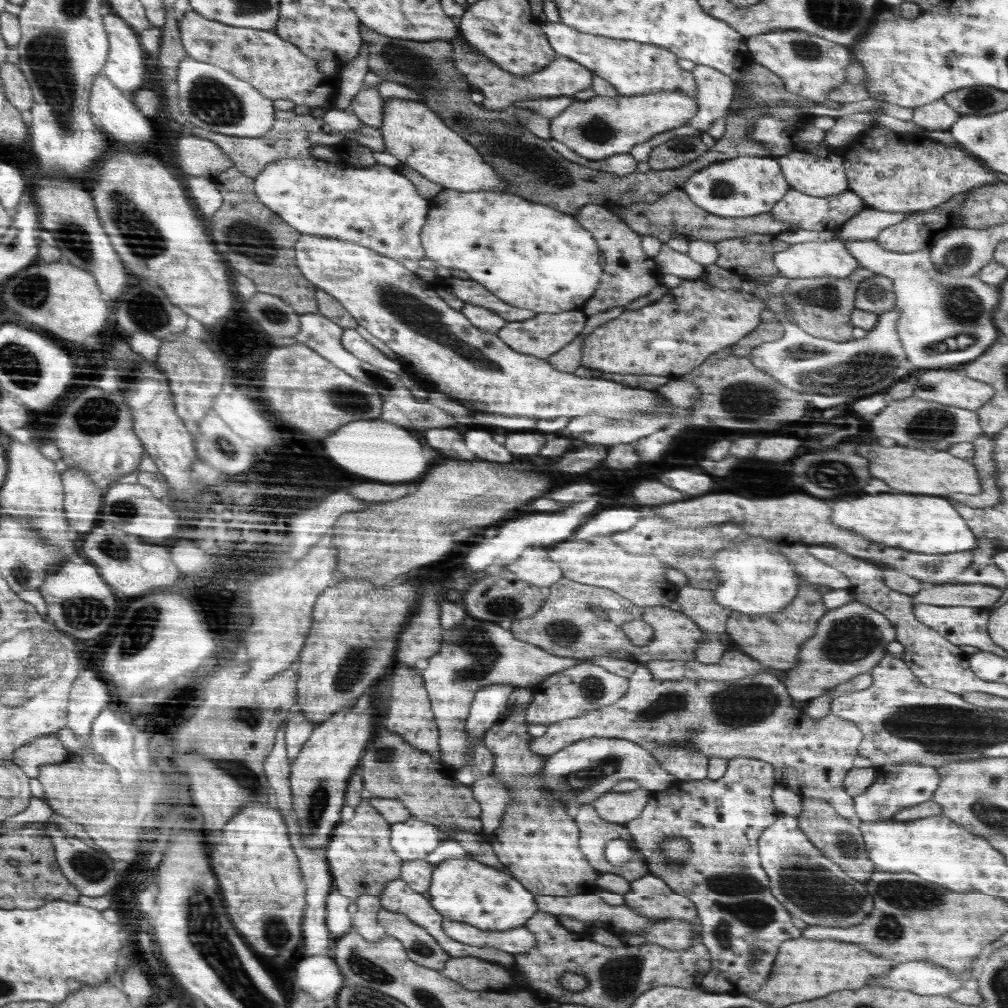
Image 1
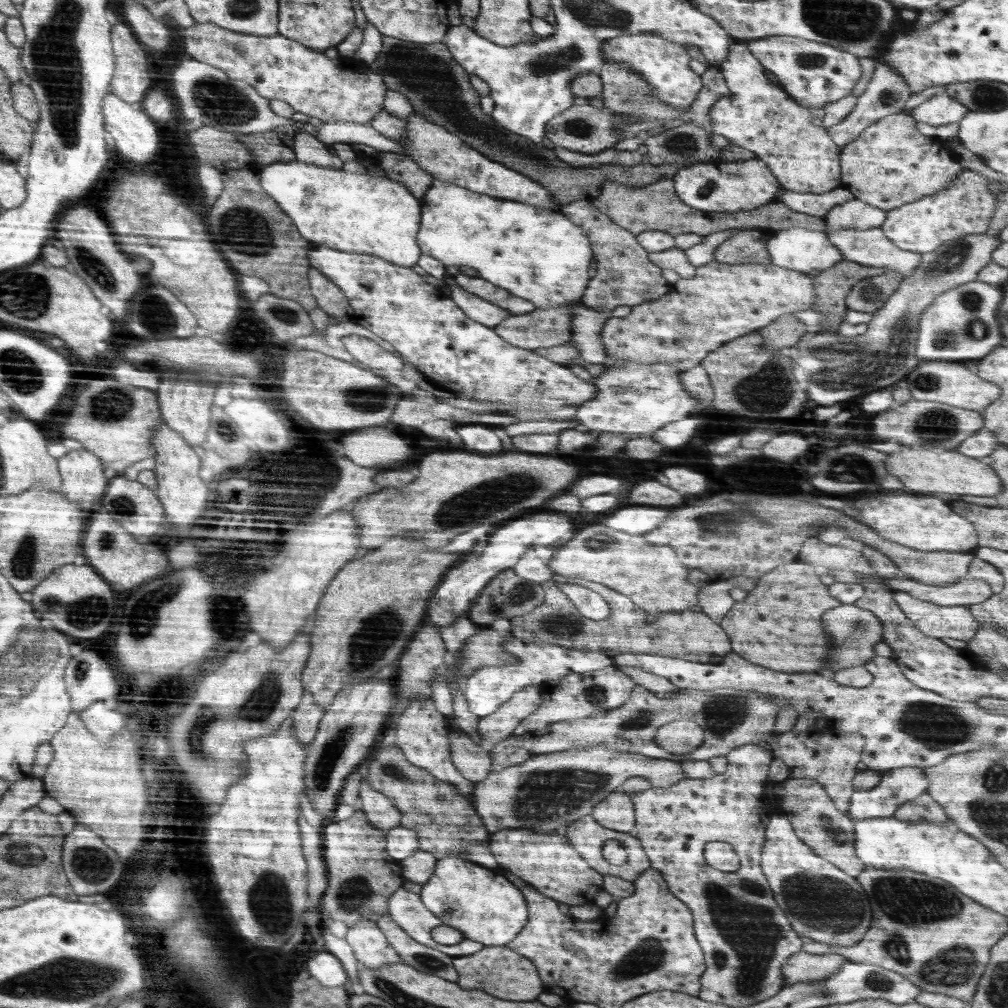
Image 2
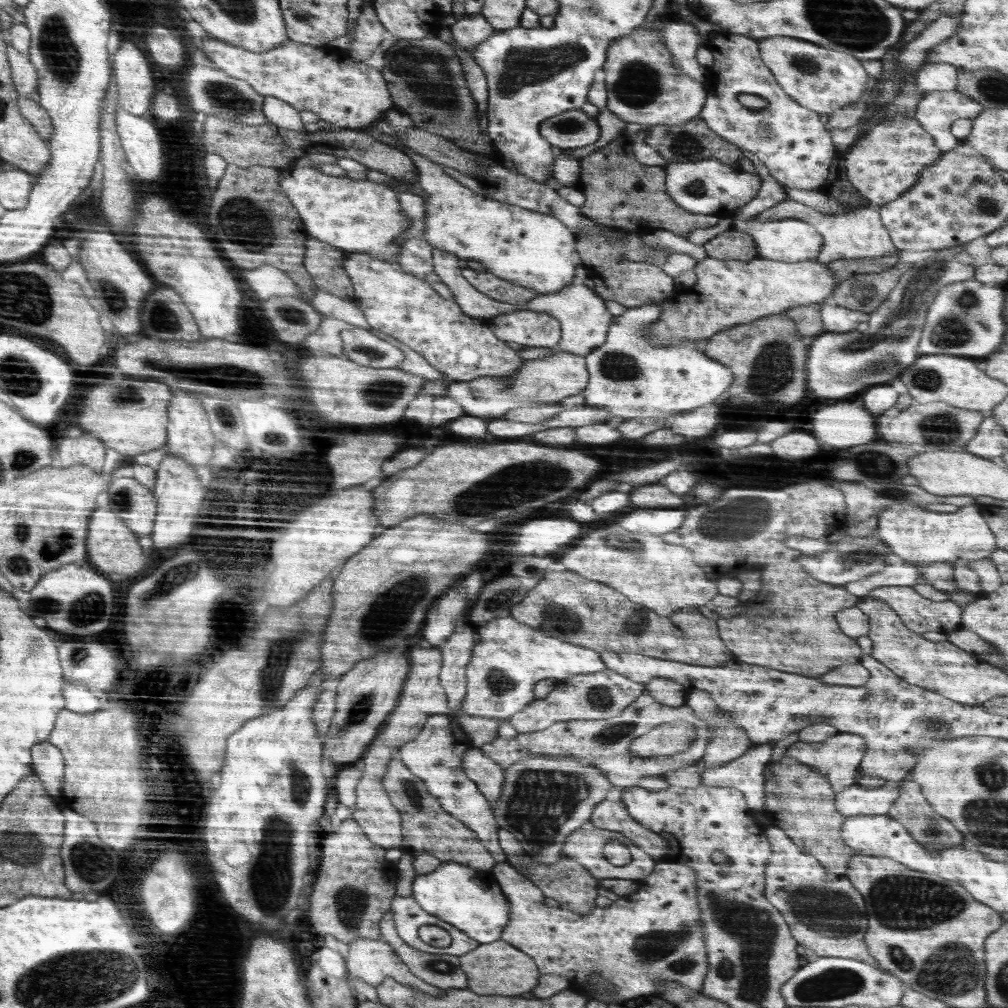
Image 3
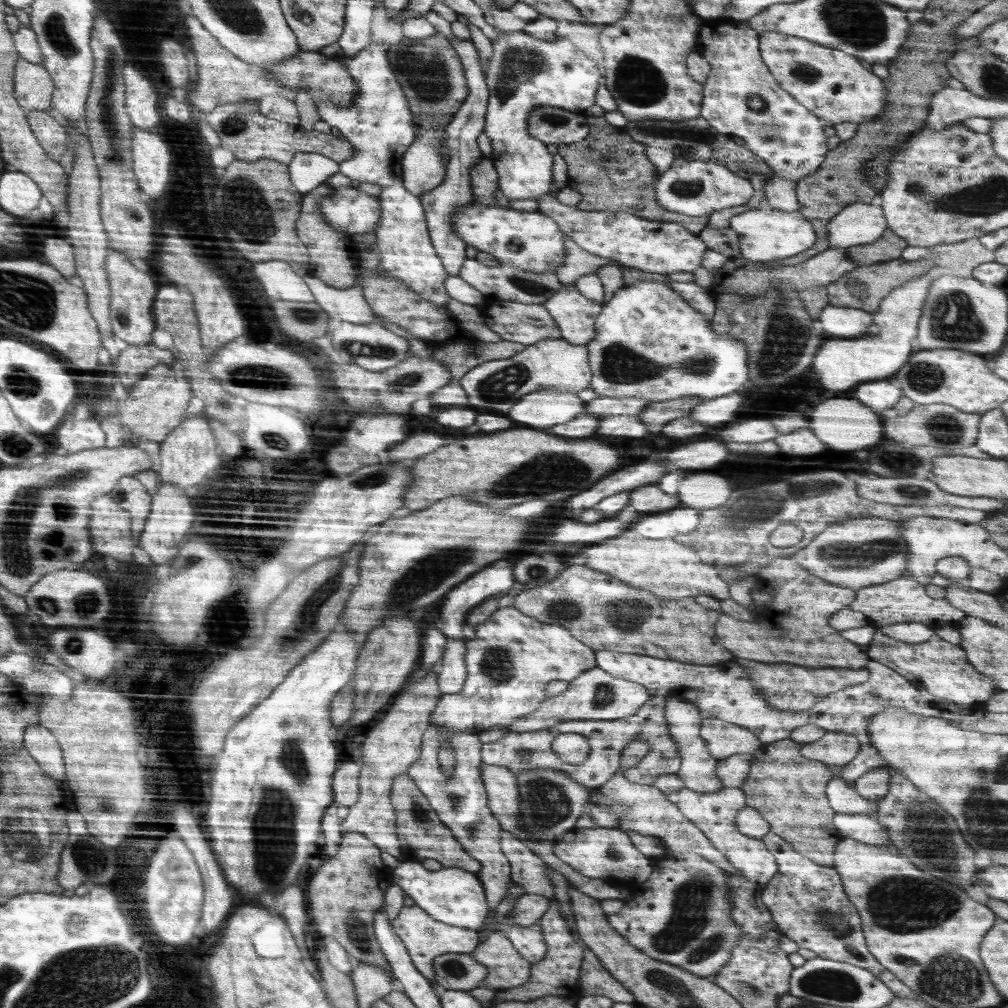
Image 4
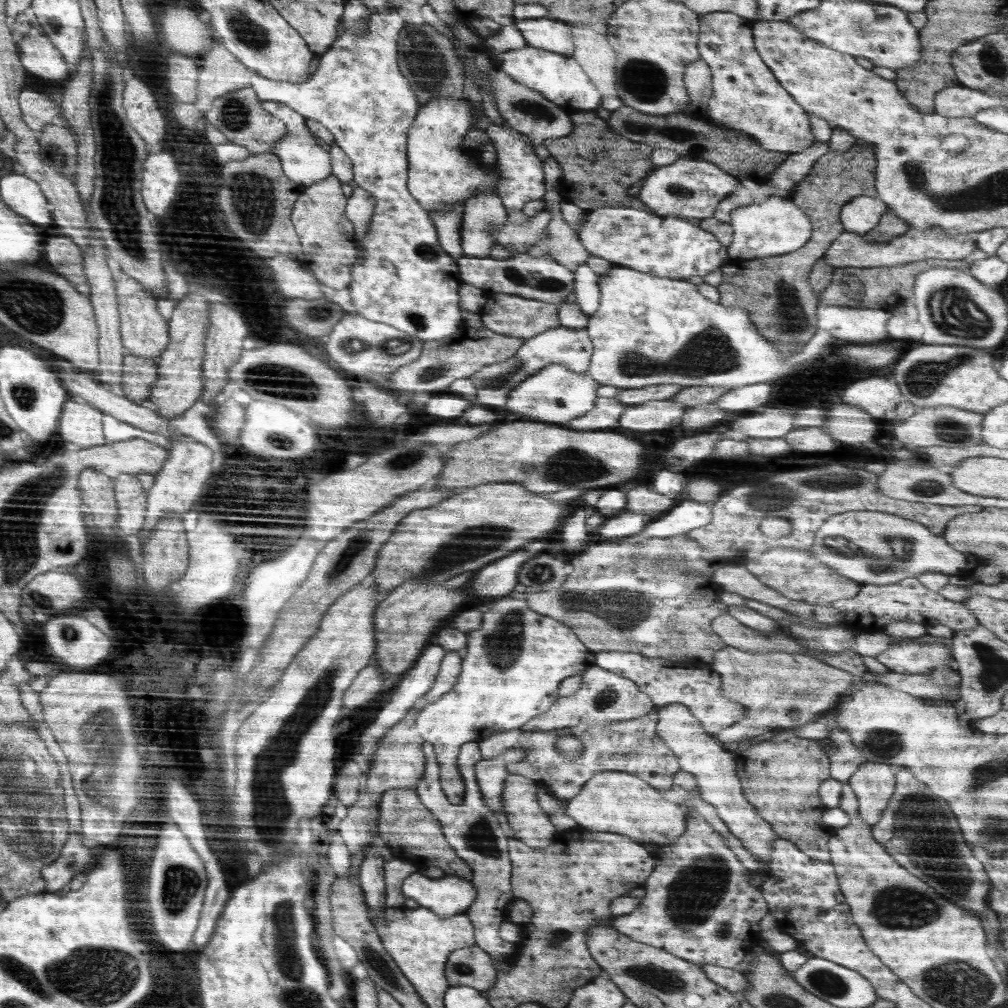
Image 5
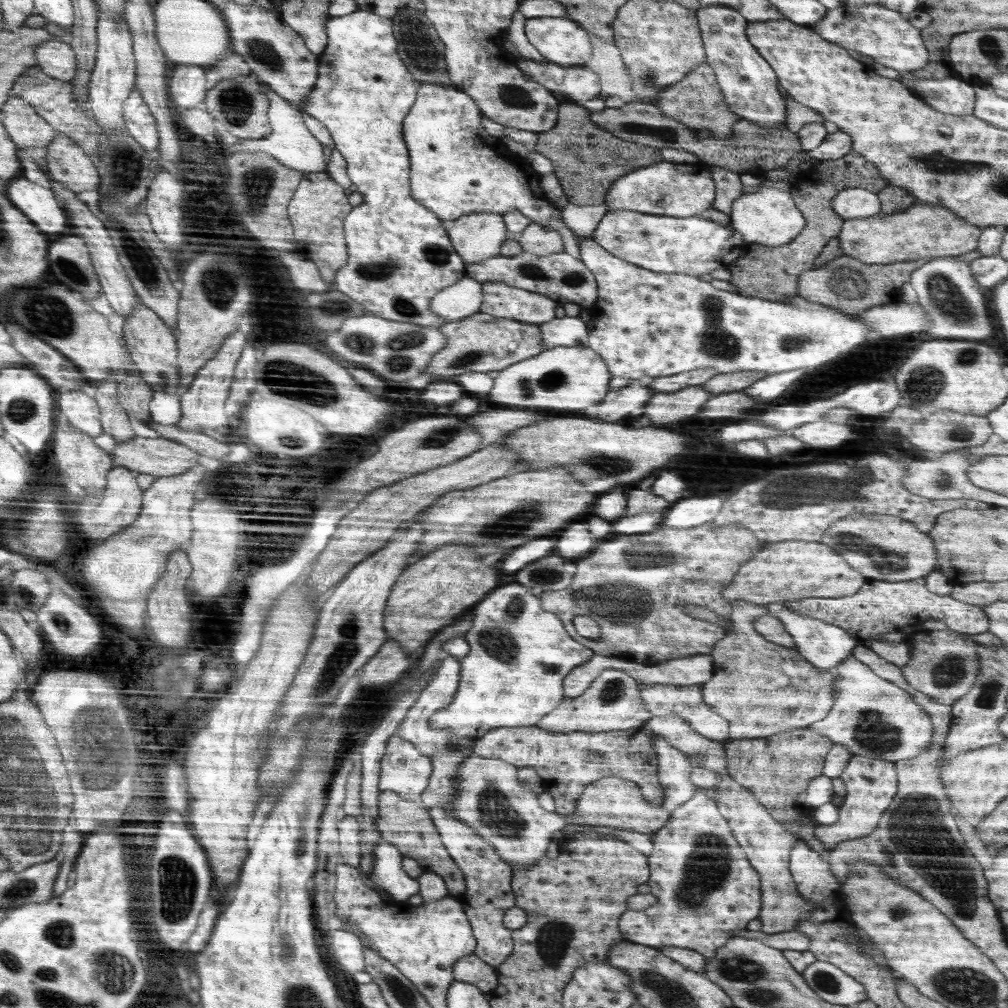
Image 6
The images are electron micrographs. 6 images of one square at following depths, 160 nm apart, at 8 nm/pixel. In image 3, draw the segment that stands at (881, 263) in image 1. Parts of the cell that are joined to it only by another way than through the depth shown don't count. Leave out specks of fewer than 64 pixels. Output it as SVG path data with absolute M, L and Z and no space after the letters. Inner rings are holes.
M784 186L787 194L786 200L782 200L770 210L762 212L754 218L755 221L768 222L780 219L800 219L811 224L816 232L821 234L823 245L816 260L823 265L841 258L880 258L888 255L896 255L900 250L893 245L889 237L888 229L882 224L879 211L870 208L867 204L859 204L850 209L844 207L841 202L820 193L817 190L807 191L791 189ZM972 278L952 282L938 291L928 308L918 354L952 354L952 356L988 356L1004 342L1006 325L1002 318L1005 293L994 285Z

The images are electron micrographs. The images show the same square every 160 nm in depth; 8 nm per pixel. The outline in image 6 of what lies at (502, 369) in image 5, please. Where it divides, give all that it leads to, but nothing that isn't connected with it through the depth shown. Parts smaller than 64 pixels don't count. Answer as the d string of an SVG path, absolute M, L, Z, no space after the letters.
M554 317L553 321L540 325L543 340L543 351L559 346L588 347L589 328L577 317Z

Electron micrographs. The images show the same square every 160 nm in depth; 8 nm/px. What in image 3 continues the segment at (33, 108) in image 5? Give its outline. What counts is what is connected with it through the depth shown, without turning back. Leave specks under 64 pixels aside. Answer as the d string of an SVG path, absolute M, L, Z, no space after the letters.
M8 45L8 57L18 95L35 97L39 88L38 74L28 54L18 52L12 45Z

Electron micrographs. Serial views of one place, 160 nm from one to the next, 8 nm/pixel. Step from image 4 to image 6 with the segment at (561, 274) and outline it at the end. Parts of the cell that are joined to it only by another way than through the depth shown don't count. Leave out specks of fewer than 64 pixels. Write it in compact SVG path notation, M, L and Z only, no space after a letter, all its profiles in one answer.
M530 222L521 233L519 243L524 252L547 255L564 251L564 243L557 230Z

